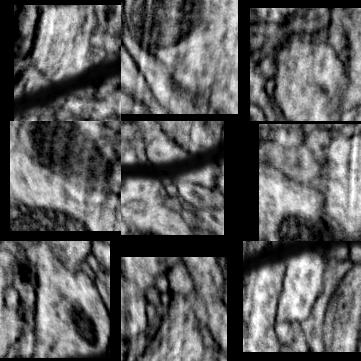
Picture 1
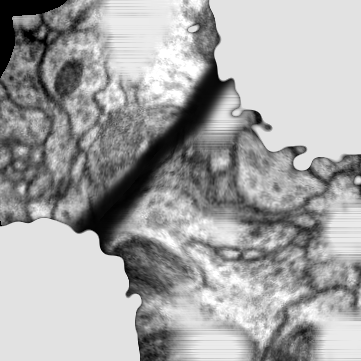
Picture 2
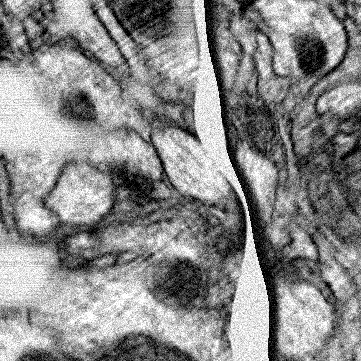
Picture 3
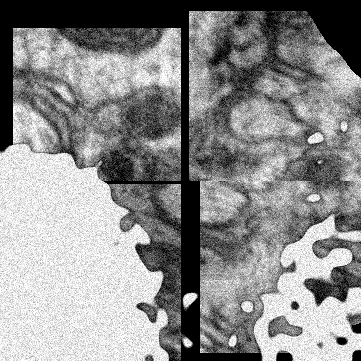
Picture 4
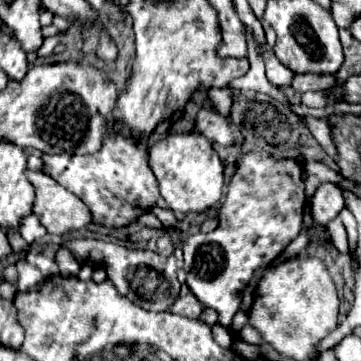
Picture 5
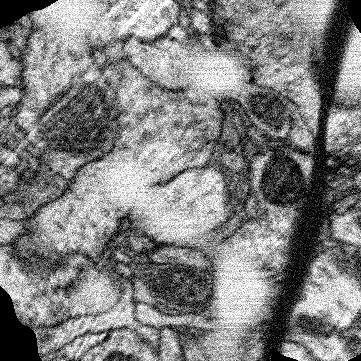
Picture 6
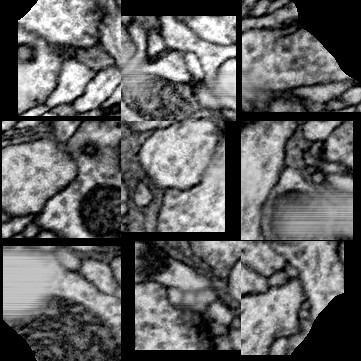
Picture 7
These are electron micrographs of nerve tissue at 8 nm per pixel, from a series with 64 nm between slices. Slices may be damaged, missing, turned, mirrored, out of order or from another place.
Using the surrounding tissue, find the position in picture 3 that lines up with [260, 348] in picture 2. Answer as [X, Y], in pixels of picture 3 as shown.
[101, 360]

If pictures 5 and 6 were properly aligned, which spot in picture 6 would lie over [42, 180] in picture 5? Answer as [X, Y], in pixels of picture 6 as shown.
[138, 62]

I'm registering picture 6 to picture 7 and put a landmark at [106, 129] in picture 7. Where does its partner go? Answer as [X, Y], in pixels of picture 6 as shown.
[266, 255]

